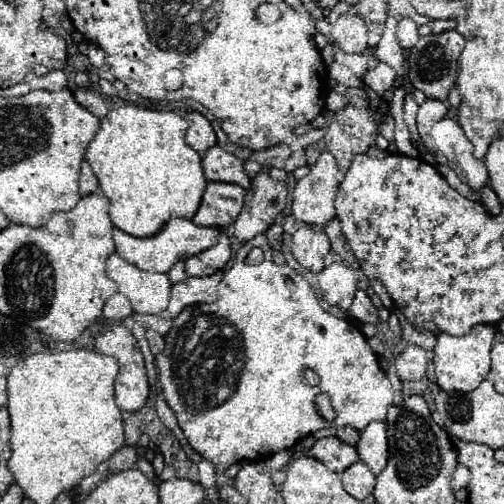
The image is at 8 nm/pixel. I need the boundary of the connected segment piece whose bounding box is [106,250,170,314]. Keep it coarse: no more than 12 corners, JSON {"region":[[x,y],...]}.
{"region":[[114,250],[106,276],[134,312],[162,314],[166,274],[142,270]]}

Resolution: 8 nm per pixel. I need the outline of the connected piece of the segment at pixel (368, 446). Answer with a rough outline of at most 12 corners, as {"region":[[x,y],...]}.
{"region":[[372,422],[362,432],[362,462],[380,474],[386,468],[386,424]]}

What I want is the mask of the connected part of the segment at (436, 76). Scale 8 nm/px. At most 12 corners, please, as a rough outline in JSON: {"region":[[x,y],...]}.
{"region":[[424,36],[406,50],[412,88],[448,102],[464,36]]}

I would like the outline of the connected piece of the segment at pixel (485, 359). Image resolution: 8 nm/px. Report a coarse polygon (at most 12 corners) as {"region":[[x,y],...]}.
{"region":[[492,324],[438,334],[432,354],[444,392],[470,392],[490,372]]}

